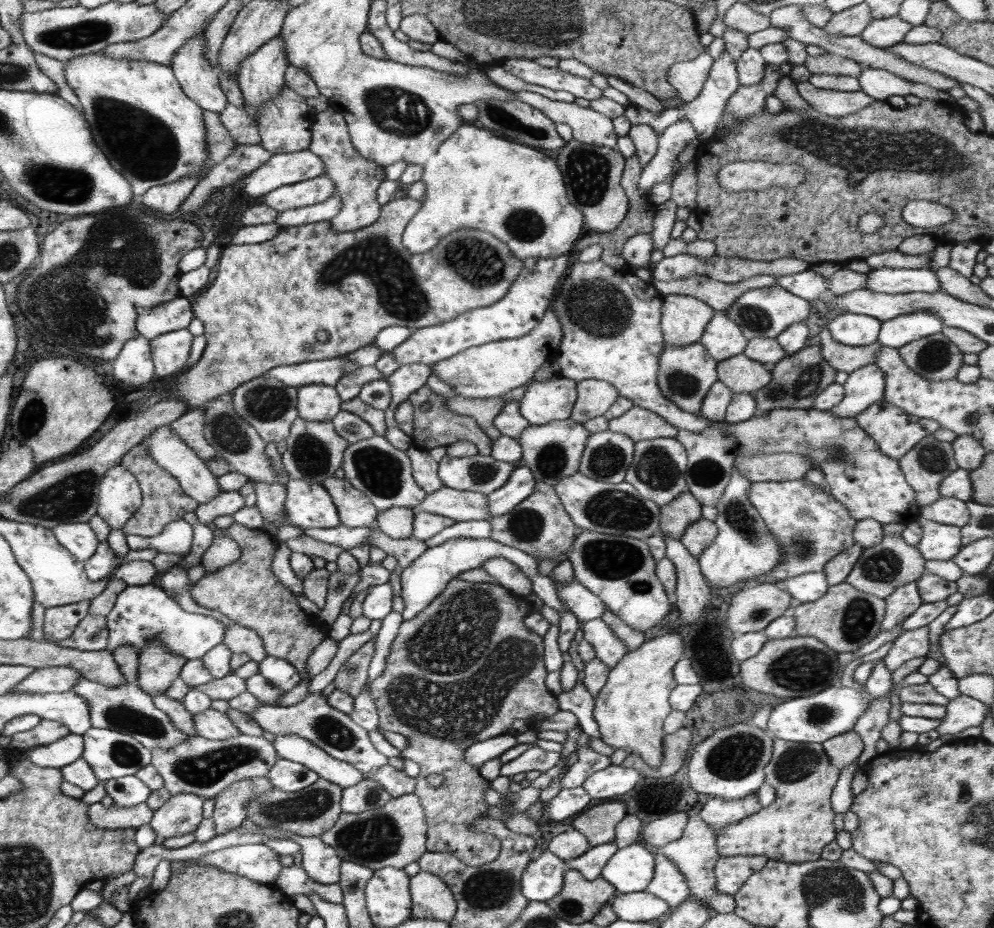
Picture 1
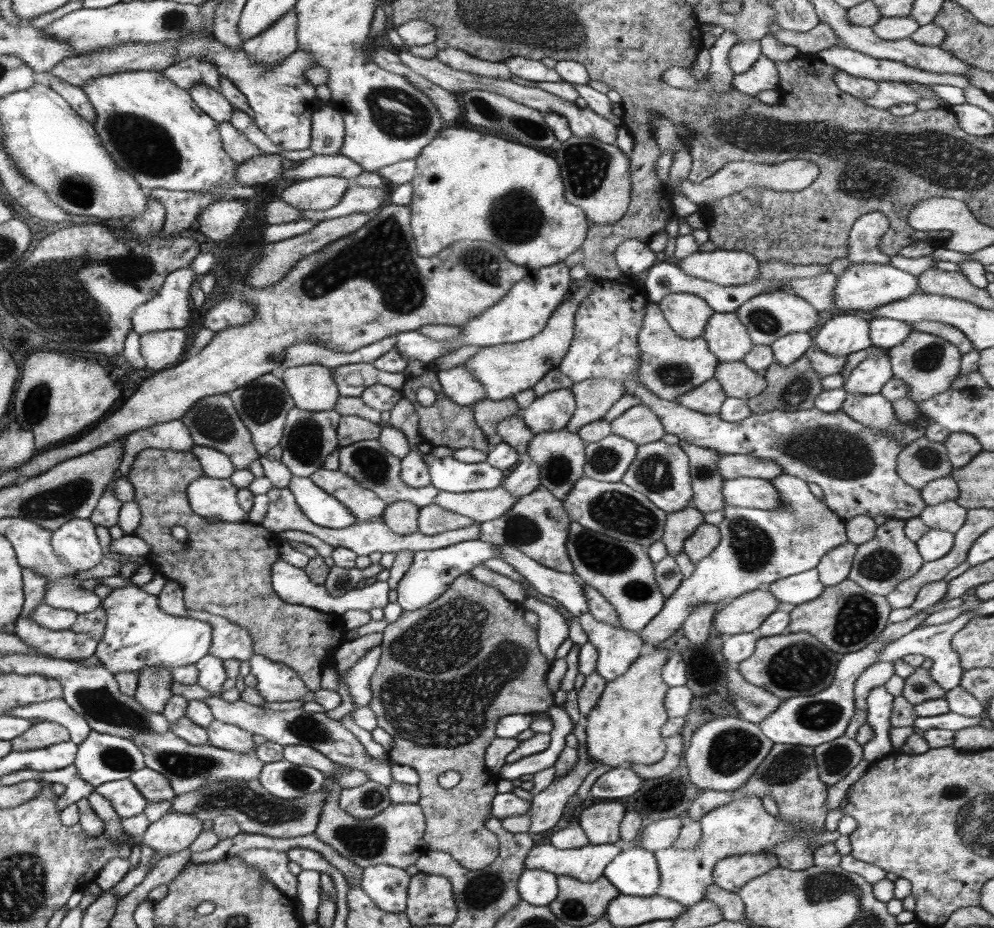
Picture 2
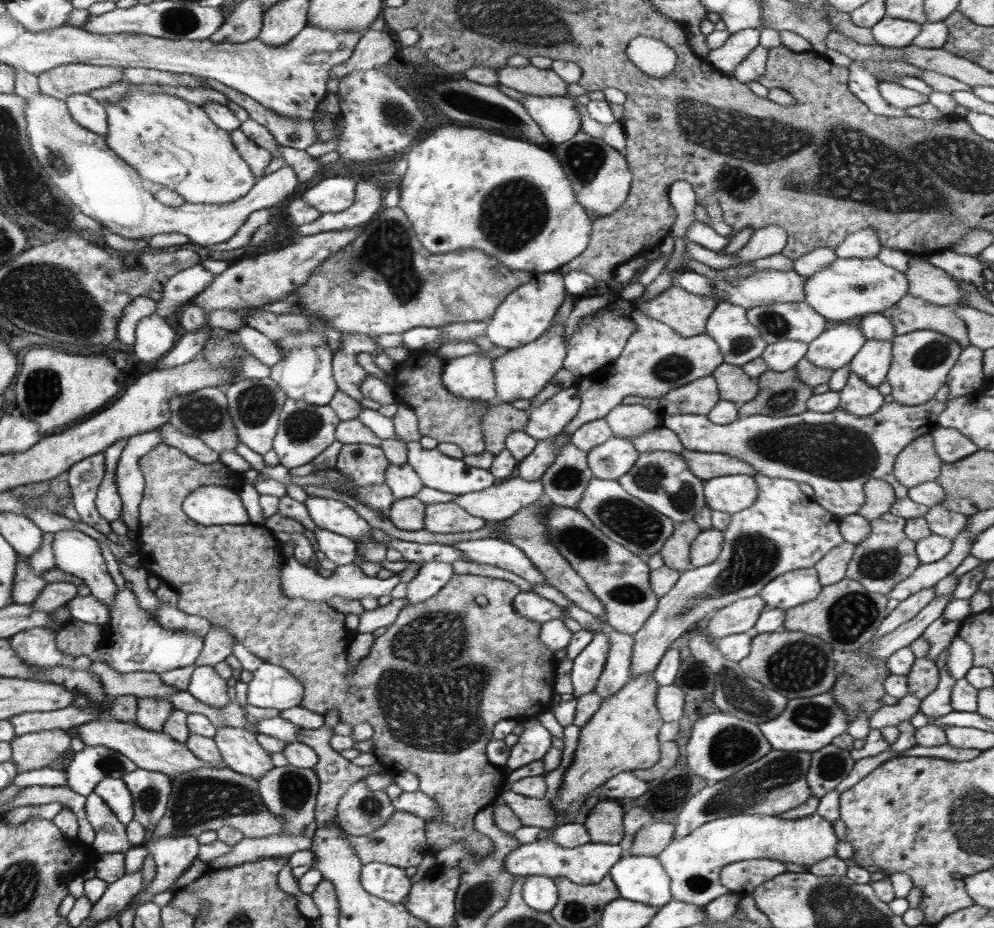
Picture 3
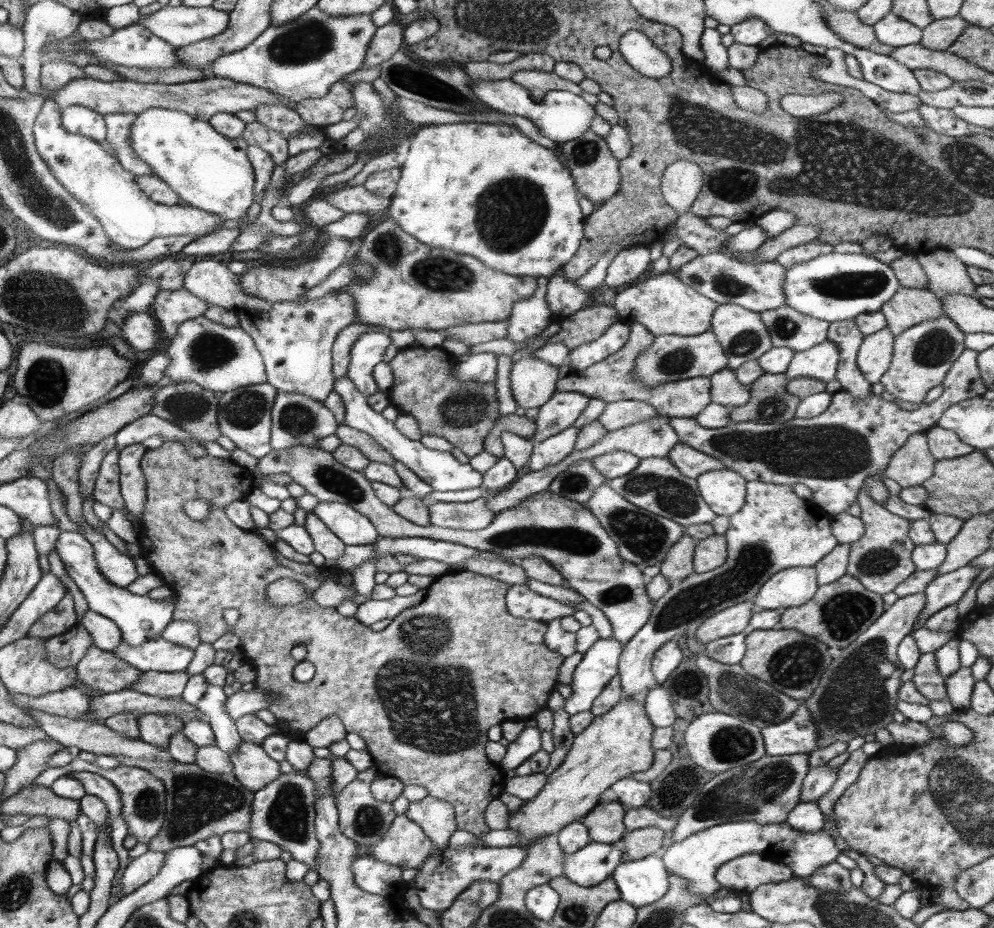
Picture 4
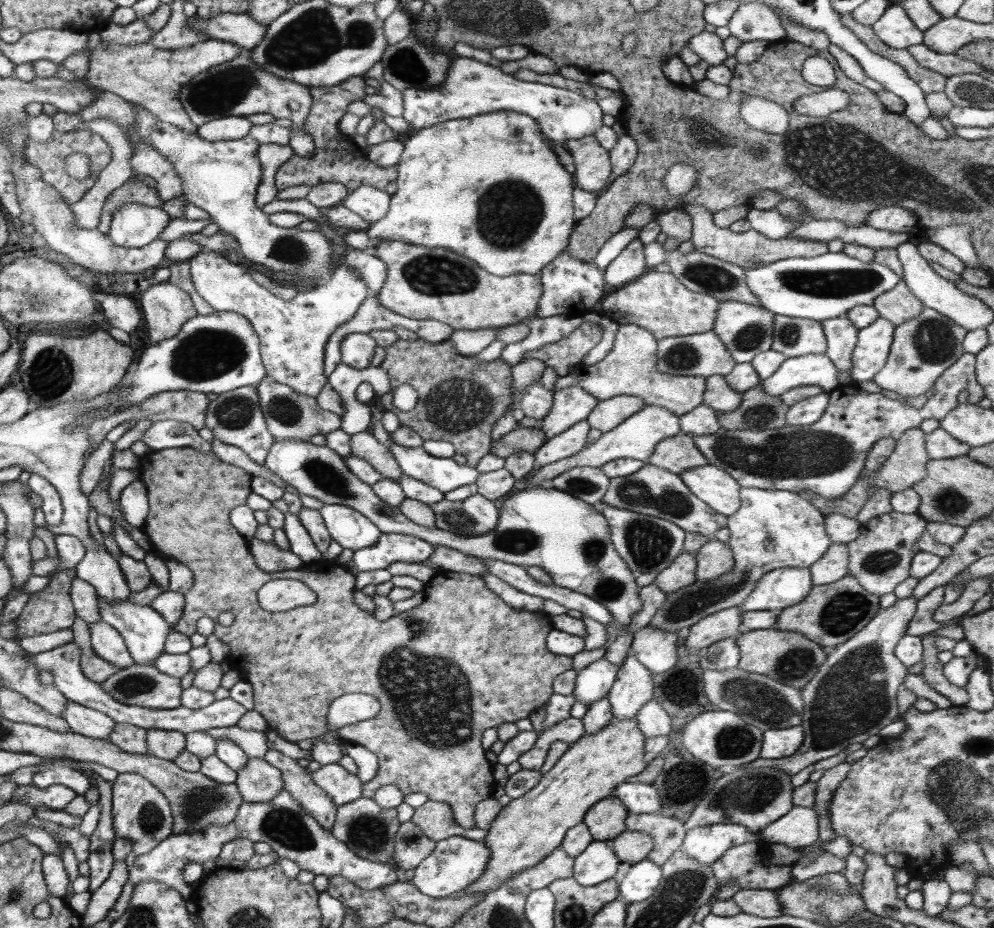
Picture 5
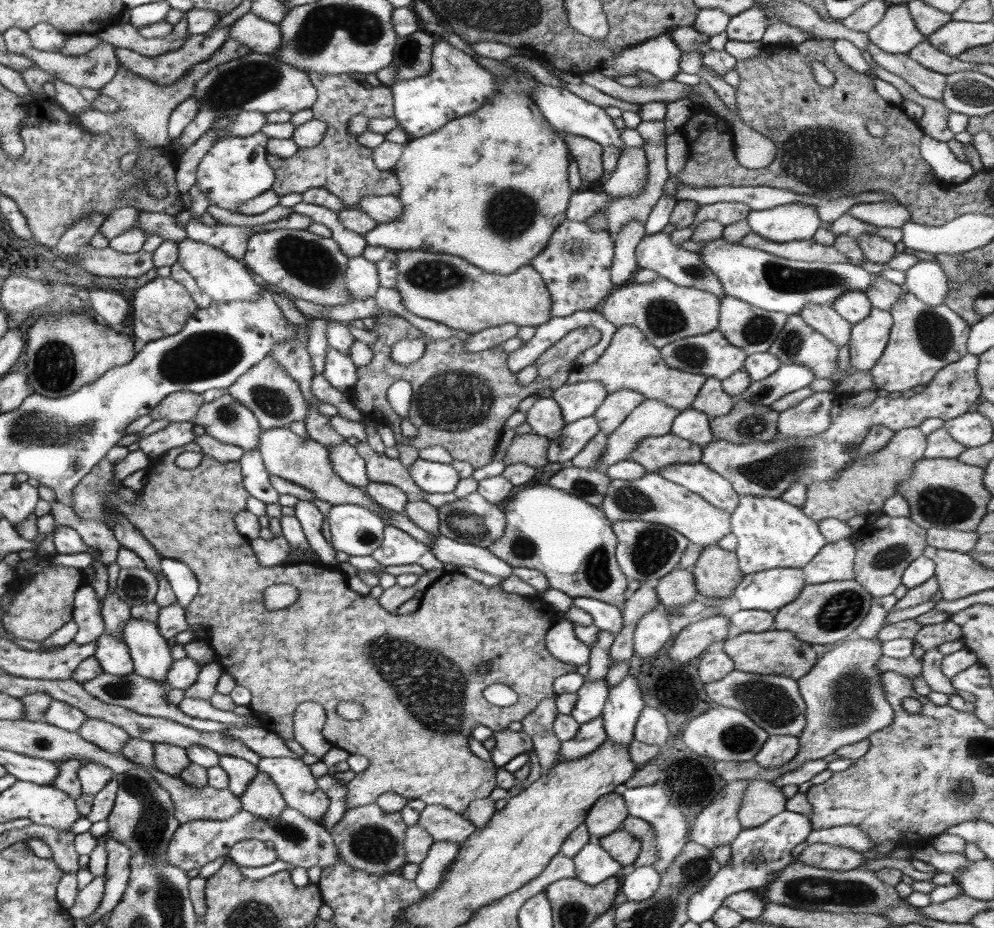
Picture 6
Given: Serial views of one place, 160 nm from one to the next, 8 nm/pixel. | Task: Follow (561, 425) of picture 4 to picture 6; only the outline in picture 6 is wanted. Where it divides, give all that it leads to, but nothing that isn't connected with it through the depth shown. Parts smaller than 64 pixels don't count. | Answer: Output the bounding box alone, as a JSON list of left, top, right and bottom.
[552,381,608,424]

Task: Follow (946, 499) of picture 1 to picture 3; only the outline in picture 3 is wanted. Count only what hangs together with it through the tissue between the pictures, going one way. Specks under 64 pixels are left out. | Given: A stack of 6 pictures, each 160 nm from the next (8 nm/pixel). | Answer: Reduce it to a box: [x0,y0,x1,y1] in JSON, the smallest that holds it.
[923,504,968,541]

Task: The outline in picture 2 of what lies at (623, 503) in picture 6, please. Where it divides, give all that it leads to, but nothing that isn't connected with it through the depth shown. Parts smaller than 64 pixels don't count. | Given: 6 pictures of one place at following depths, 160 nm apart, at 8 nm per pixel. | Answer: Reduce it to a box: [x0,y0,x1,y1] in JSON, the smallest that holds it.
[621,441,693,514]

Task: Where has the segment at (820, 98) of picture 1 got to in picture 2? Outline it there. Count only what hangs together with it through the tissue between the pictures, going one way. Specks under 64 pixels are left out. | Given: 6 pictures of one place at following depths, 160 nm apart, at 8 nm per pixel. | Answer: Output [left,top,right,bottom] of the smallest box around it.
[860,82,921,110]

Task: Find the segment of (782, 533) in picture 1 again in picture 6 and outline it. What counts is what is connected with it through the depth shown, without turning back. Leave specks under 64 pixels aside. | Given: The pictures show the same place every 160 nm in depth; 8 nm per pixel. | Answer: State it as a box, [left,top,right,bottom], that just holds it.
[656,462,740,513]

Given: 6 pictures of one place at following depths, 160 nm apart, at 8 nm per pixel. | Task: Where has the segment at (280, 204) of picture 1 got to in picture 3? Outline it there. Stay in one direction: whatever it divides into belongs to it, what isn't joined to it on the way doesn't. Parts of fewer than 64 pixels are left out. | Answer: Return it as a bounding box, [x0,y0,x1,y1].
[301,174,356,214]

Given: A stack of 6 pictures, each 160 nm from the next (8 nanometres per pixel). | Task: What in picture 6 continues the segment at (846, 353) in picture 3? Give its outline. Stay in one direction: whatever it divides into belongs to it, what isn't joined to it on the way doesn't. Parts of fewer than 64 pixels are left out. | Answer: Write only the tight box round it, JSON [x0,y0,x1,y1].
[733,364,815,406]

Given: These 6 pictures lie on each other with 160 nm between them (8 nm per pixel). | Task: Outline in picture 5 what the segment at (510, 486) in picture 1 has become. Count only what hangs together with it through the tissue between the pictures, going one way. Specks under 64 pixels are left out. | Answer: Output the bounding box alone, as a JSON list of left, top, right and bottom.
[533,420,591,467]

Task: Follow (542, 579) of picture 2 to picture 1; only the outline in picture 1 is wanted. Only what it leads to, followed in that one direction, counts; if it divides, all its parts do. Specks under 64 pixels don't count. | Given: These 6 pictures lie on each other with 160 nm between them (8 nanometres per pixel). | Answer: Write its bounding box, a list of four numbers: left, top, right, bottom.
[556,579,607,621]

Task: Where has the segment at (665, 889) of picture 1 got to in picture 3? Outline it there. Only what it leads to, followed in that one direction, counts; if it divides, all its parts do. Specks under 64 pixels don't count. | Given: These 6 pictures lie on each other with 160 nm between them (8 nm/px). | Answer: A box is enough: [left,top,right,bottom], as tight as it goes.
[657,813,855,908]

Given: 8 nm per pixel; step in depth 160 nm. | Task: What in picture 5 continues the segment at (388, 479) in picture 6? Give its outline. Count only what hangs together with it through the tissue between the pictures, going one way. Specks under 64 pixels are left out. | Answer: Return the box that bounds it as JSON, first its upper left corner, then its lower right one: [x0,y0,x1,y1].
[351,431,403,480]

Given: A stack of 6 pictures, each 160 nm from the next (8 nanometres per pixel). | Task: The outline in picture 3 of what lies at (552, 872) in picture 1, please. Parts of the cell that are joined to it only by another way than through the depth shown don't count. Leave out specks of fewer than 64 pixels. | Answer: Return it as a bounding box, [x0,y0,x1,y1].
[522,875,558,912]

